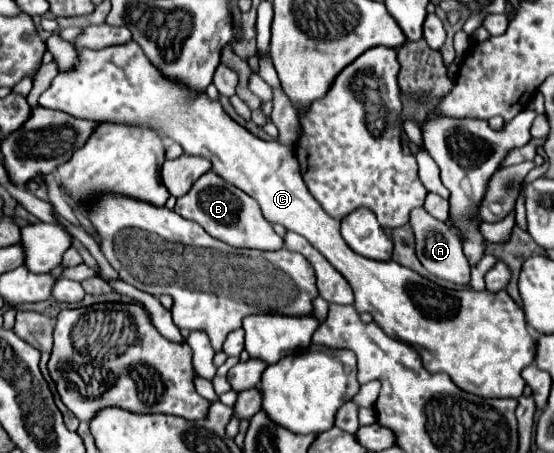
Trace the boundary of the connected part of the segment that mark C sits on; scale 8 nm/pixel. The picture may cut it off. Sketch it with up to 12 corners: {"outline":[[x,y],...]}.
{"outline":[[81,50],[43,108],[149,126],[307,238],[425,370],[519,398],[535,338],[505,290],[351,252],[291,148],[163,76]]}

